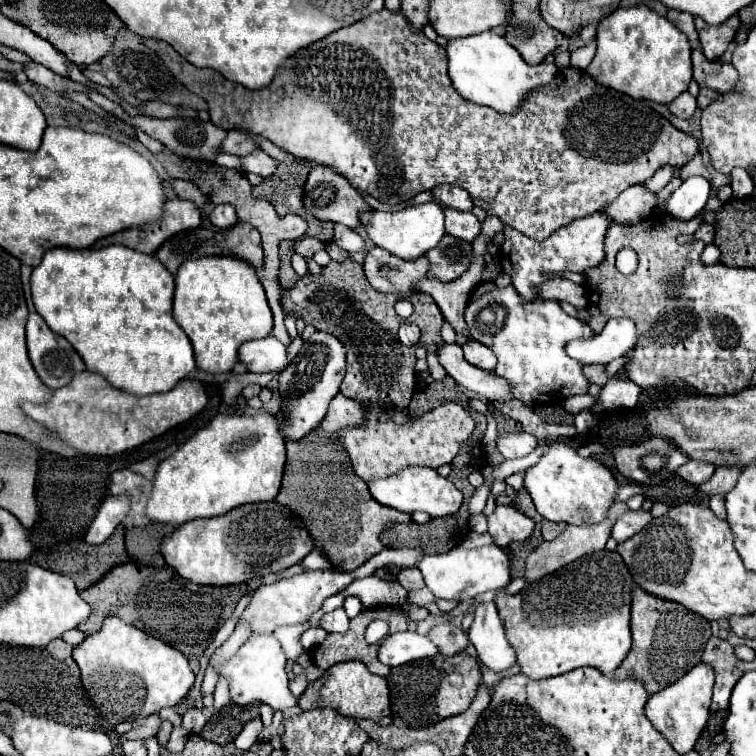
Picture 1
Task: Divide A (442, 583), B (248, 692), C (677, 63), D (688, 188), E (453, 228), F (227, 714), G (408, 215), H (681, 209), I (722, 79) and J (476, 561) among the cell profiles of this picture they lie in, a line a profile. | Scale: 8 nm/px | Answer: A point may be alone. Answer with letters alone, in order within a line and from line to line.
A J
B
C
D H
E
F
G
I

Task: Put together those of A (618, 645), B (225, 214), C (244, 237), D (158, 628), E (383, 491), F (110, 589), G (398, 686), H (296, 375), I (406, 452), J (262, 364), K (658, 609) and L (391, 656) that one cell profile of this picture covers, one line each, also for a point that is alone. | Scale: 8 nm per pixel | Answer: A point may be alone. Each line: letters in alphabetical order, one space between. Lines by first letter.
A
B
C
D F
E
G
H
I
J
K
L

